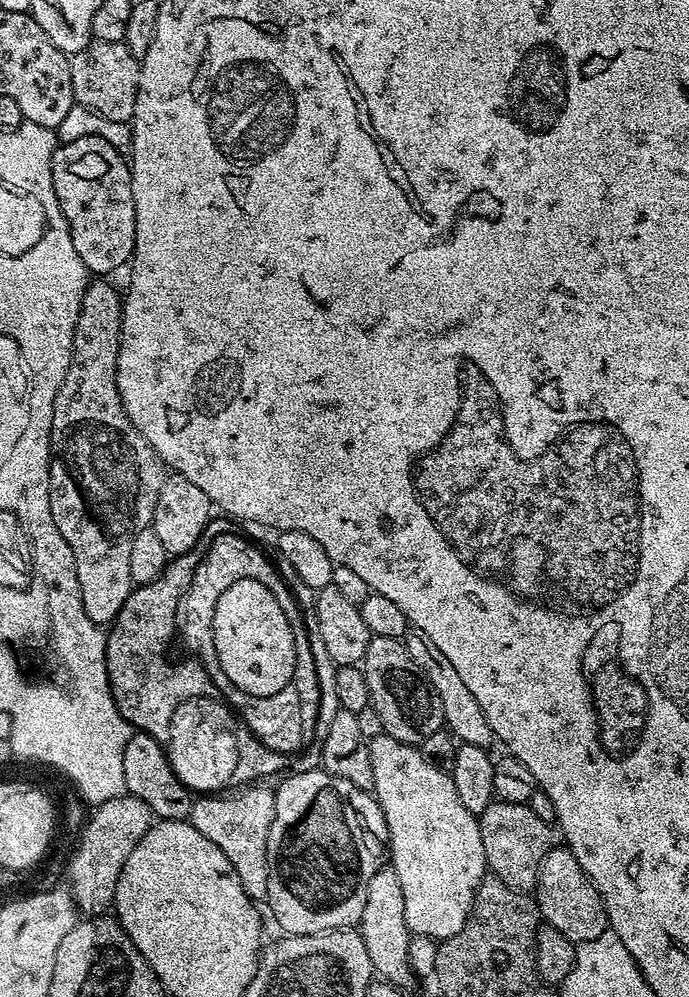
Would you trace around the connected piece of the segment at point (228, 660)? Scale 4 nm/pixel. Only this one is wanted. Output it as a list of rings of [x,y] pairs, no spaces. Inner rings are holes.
[[[242,578],[227,587],[215,607],[213,626],[218,662],[233,689],[264,696],[291,685],[295,666],[294,634],[277,599],[266,586]]]

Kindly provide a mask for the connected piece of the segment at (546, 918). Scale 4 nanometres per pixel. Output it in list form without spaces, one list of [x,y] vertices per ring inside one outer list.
[[[566,846],[549,848],[536,879],[534,899],[543,923],[554,926],[558,934],[566,934],[574,945],[591,942],[598,934],[609,931],[608,915],[594,882],[590,882],[586,870],[578,866],[578,858]]]

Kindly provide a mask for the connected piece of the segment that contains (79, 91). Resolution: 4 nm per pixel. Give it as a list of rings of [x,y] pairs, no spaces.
[[[93,40],[81,52],[71,53],[70,82],[74,82],[76,104],[102,118],[129,123],[134,114],[140,81],[140,60],[122,42]]]

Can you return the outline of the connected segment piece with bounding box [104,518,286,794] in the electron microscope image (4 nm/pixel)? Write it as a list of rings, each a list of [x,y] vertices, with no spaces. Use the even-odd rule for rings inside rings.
[[[231,519],[209,520],[206,530],[202,530],[202,538],[198,538],[198,542],[194,542],[194,546],[186,550],[186,554],[171,557],[162,574],[154,578],[154,582],[133,587],[122,610],[118,610],[115,620],[106,632],[104,661],[108,671],[108,685],[122,718],[126,718],[126,722],[131,724],[133,729],[150,734],[163,746],[170,766],[176,771],[178,778],[196,794],[216,794],[224,789],[243,787],[249,782],[264,782],[267,781],[267,776],[285,771],[283,768],[286,756],[272,752],[264,743],[256,739],[255,734],[244,725],[228,705],[223,691],[213,684],[213,680],[209,678],[207,670],[203,668],[199,660],[185,658],[186,660],[181,664],[171,664],[164,657],[164,644],[170,643],[177,635],[175,611],[178,610],[178,602],[186,594],[198,564],[210,550],[215,539],[224,533],[231,533],[233,528]]]

